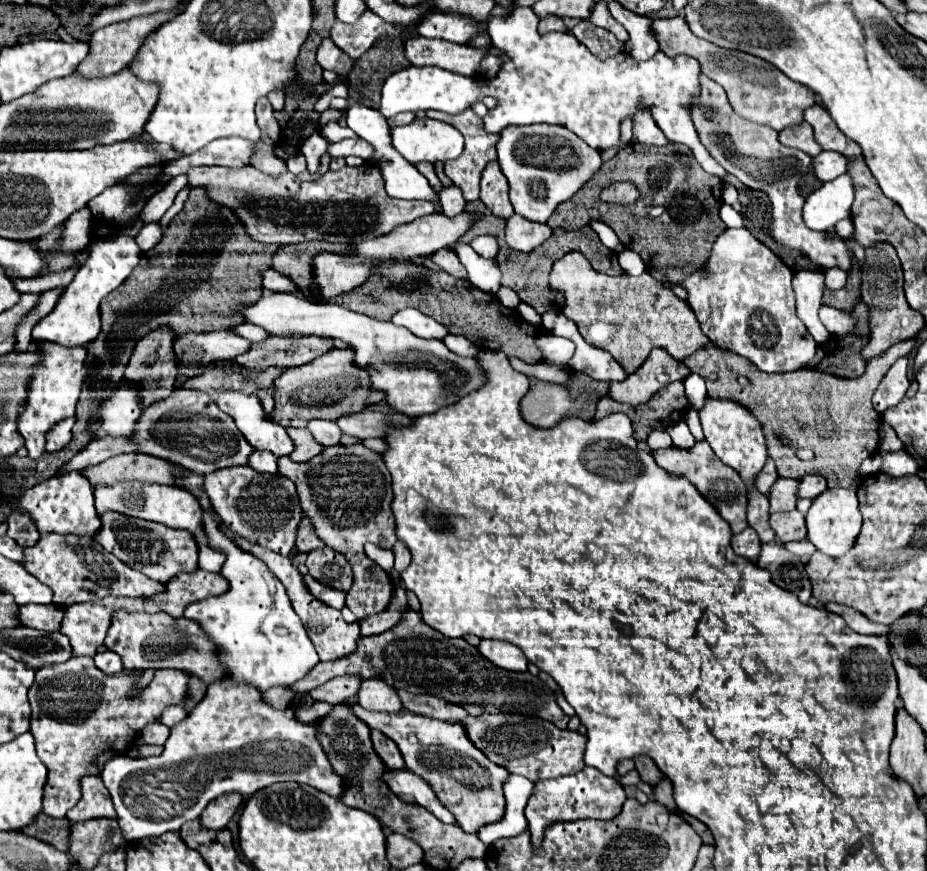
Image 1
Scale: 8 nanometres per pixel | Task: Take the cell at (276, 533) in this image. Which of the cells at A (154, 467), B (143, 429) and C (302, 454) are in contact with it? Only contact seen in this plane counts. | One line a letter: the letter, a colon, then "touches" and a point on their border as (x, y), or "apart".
A: touches (206, 492)
B: touches (226, 467)
C: apart

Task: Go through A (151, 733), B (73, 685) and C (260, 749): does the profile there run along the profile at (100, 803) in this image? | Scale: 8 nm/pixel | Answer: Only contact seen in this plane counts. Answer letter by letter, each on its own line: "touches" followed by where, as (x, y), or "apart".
A: apart
B: touches (80, 790)
C: touches (109, 795)

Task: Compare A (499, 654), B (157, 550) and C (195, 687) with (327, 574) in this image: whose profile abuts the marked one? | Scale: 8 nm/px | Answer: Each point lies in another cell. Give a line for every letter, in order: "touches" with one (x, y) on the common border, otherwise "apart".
A: apart
B: apart
C: apart

